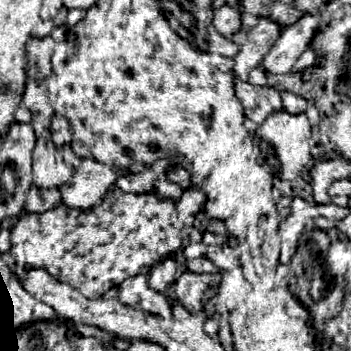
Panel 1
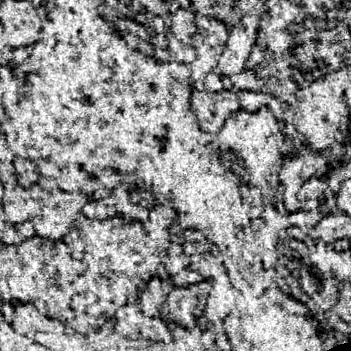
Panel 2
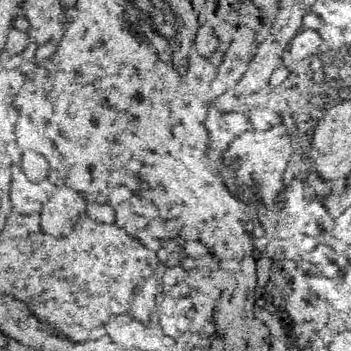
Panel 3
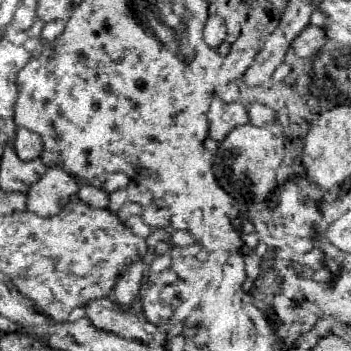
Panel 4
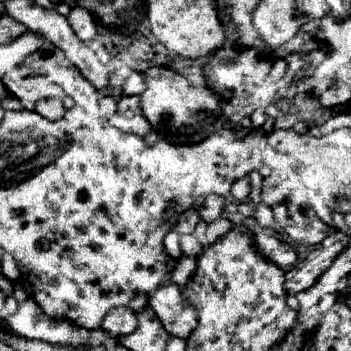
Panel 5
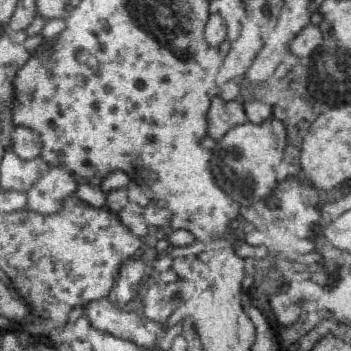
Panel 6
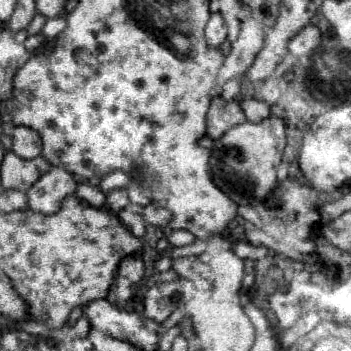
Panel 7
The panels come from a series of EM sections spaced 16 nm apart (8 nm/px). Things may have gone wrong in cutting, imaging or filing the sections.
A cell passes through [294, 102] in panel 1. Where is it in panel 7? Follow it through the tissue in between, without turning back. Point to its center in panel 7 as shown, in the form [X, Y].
[255, 110]

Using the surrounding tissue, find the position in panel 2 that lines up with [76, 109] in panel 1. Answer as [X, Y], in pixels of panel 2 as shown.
[39, 148]

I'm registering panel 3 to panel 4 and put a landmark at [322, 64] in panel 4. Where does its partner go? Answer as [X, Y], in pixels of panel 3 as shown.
[320, 64]

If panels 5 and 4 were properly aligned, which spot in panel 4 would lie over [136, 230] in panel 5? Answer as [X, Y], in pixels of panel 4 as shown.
[123, 142]

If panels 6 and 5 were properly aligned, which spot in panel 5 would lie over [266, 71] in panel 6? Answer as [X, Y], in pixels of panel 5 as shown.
[99, 69]

